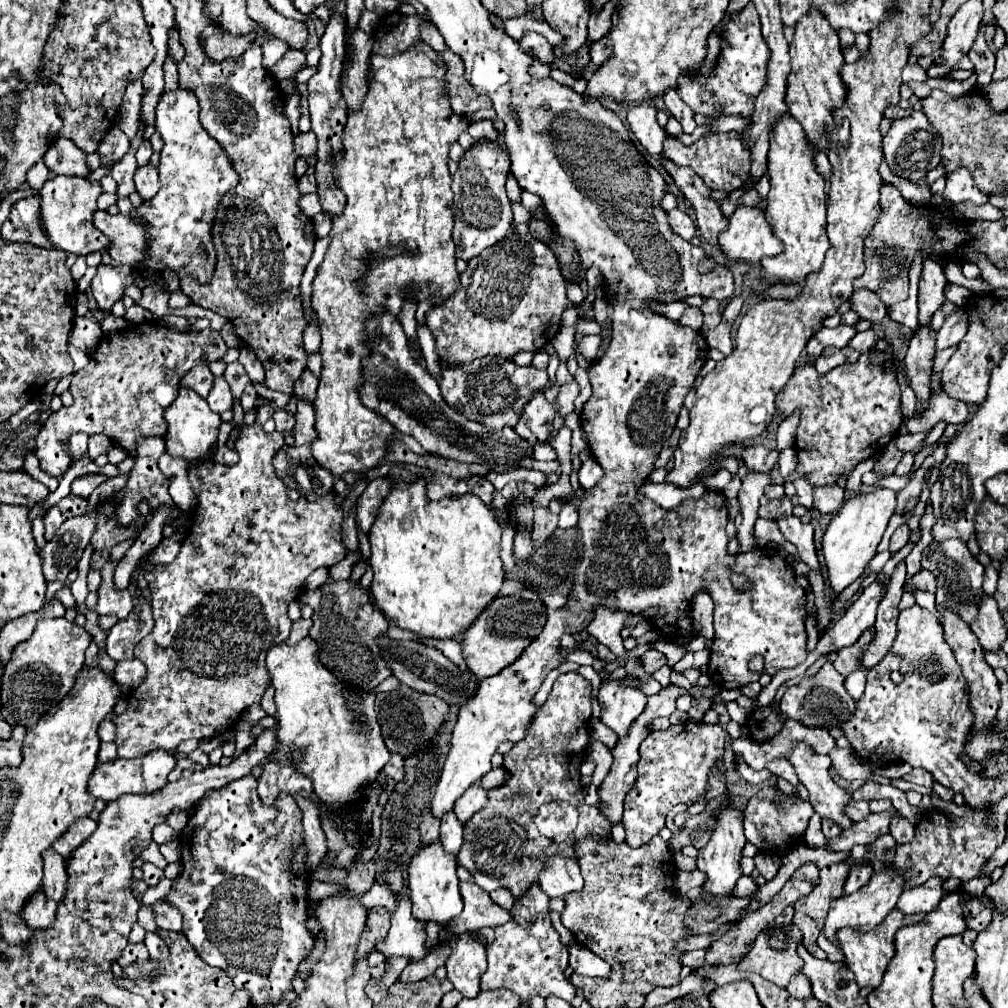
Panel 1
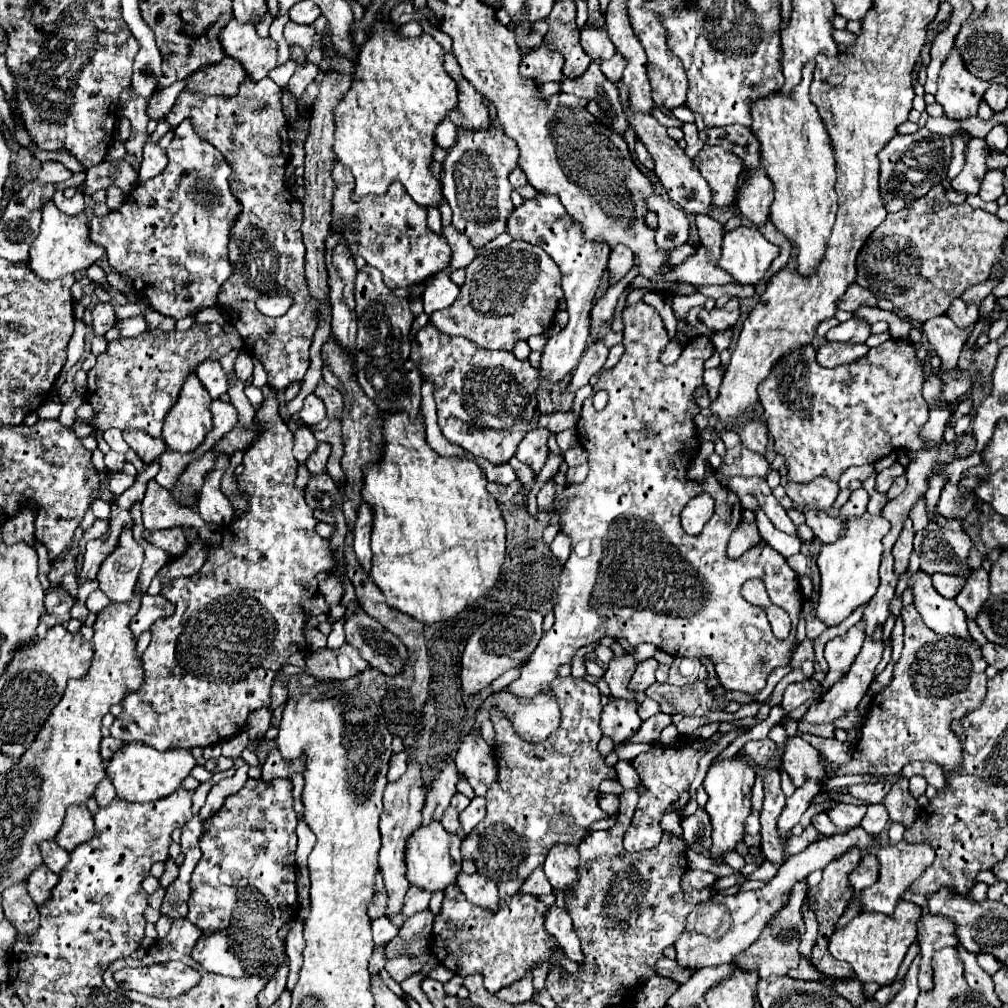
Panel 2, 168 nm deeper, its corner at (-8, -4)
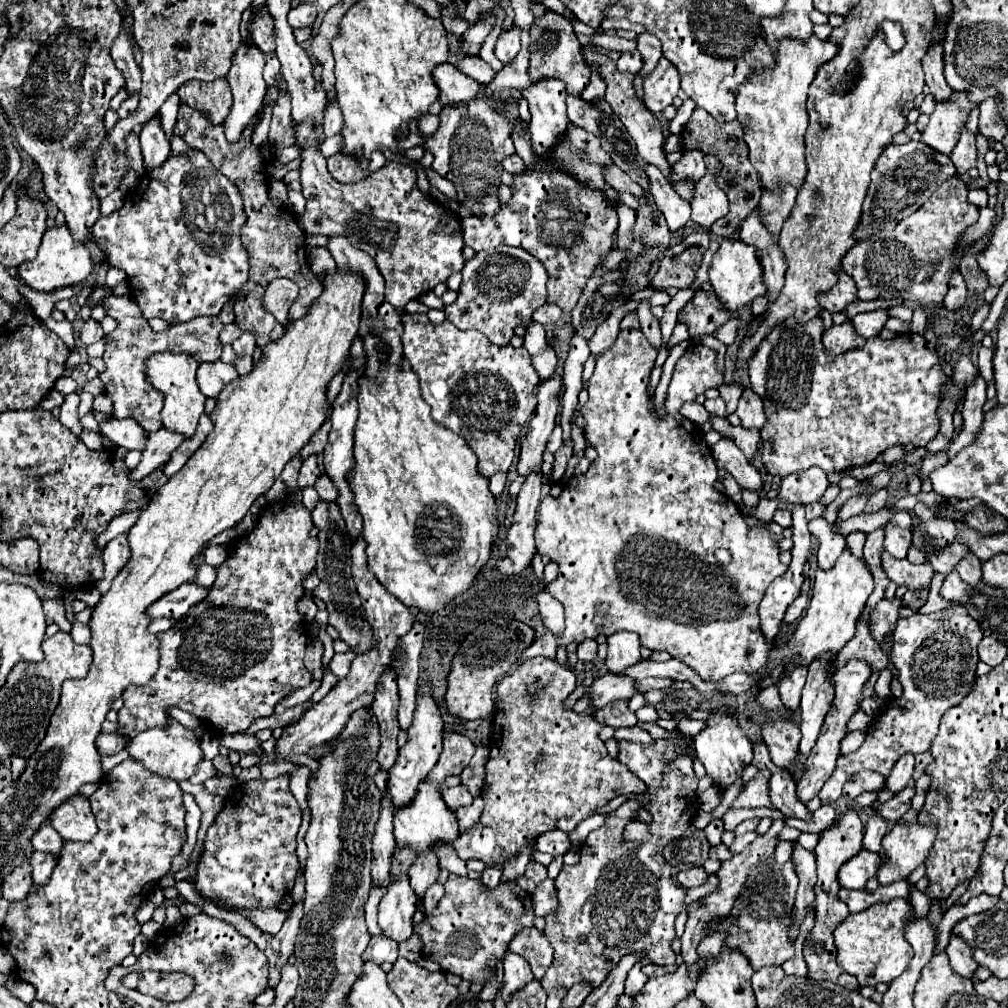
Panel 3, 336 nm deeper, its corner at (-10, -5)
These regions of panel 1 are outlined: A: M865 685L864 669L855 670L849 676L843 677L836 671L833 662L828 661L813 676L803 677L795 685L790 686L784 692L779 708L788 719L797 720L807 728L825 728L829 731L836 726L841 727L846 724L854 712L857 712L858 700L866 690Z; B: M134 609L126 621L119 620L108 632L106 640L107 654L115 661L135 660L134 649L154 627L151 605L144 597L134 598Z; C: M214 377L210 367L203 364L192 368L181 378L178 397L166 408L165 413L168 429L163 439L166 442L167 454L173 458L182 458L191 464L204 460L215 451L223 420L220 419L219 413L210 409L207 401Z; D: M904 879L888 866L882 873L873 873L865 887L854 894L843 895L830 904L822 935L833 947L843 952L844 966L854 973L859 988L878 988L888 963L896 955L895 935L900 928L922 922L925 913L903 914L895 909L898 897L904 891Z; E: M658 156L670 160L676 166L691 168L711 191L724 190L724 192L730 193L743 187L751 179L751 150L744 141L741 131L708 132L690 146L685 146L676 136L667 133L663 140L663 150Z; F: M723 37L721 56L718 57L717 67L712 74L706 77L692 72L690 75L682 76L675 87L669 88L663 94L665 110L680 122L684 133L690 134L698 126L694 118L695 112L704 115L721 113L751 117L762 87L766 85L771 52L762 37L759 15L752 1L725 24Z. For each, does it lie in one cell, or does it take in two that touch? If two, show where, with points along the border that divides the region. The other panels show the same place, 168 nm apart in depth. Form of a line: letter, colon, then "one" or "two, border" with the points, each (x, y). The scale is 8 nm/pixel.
A: two, border (845, 677), (843, 680), (845, 689), (857, 700)
B: one
C: two, border (180, 386), (189, 387), (206, 399)
D: two, border (894, 909), (868, 931), (842, 927), (836, 933), (840, 948)
E: one
F: two, border (676, 85), (679, 97), (694, 112)

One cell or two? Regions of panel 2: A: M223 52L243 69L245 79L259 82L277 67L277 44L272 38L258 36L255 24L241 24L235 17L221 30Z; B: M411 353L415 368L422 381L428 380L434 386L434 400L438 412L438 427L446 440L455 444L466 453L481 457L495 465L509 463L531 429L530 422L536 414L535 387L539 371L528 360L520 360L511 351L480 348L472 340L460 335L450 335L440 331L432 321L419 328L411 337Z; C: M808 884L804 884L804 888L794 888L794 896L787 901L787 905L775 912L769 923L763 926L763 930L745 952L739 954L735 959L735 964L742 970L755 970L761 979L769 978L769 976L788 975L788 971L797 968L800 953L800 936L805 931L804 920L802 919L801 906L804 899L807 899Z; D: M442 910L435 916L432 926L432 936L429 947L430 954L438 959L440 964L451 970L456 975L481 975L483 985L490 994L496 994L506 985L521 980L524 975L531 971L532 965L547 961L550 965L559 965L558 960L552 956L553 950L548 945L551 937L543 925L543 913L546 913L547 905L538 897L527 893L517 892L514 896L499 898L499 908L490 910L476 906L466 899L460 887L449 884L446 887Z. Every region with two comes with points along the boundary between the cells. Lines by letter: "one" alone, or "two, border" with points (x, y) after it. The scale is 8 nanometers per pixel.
A: one
B: one
C: one
D: one

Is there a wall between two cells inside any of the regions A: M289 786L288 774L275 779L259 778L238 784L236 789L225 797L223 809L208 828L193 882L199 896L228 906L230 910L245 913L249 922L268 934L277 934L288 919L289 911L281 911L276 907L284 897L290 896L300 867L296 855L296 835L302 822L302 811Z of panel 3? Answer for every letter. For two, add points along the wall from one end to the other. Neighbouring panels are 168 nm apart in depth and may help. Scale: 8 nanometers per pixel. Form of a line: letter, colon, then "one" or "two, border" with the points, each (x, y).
A: two, border (275, 908), (249, 909), (245, 913)

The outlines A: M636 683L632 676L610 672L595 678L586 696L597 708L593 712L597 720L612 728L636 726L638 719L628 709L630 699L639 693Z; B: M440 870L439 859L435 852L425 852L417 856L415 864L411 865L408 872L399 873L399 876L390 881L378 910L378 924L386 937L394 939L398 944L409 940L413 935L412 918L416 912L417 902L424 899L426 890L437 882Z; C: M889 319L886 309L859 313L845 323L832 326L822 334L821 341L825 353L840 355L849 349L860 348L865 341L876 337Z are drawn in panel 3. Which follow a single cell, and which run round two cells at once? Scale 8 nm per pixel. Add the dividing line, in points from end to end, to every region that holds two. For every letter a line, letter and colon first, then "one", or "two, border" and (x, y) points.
A: two, border (628, 701), (622, 699), (614, 700), (597, 709)
B: two, border (407, 872), (409, 885), (419, 900)
C: two, border (849, 319), (853, 330), (866, 339)

